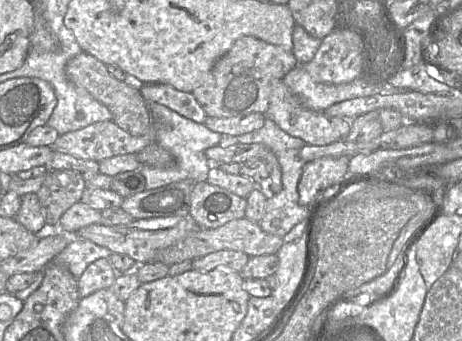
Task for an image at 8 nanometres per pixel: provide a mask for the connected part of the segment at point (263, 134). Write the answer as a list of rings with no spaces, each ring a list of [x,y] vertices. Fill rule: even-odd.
[[[266,118],[263,127],[259,130],[240,136],[221,135],[221,137],[220,147],[227,147],[238,143],[261,143],[269,147],[274,153],[287,149],[301,150],[307,144],[302,139],[291,136],[268,118]]]

